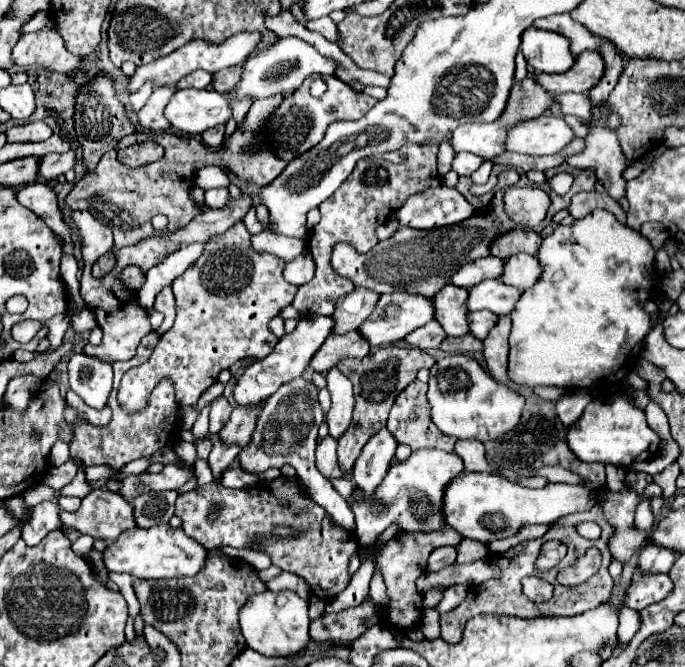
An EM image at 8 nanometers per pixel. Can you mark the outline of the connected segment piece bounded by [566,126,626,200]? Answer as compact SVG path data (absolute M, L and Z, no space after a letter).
M592 126L588 128L584 144L584 150L570 156L566 162L574 168L598 168L596 190L602 192L604 186L614 200L622 198L626 192L626 180L622 178L626 162L616 134L610 128Z

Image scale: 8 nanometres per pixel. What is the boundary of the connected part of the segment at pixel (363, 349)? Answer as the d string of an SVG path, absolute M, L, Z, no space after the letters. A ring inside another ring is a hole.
M354 330L348 332L344 336L328 336L328 340L324 342L324 348L320 348L320 352L316 352L316 356L312 358L310 368L326 374L330 368L334 368L342 358L364 358L370 354L370 346L368 342Z

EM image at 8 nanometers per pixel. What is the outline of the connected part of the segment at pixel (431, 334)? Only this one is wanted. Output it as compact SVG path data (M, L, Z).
M430 320L428 324L416 328L416 330L410 332L408 336L404 336L402 340L404 340L410 348L436 350L444 338L446 338L446 332L442 330L442 326L440 326L436 320Z

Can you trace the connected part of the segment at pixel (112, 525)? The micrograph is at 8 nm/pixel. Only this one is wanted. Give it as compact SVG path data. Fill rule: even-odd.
M106 488L92 490L82 498L82 506L76 512L60 512L62 526L70 526L92 538L114 540L120 532L134 528L132 504L120 494Z

